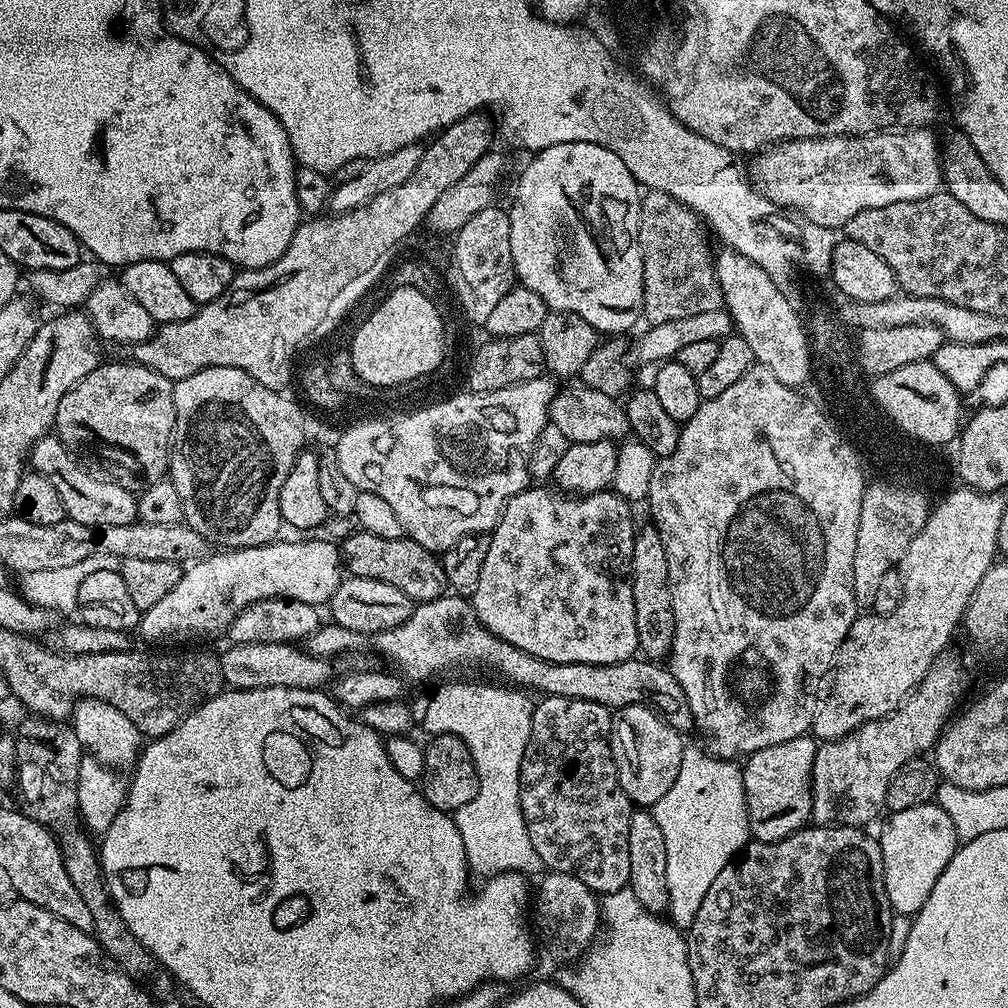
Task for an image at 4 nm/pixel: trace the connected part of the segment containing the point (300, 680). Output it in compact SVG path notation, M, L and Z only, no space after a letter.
M295 643L286 644L232 644L219 653L224 671L224 682L229 689L241 688L297 688L320 690L333 679L333 661L322 656L312 656Z

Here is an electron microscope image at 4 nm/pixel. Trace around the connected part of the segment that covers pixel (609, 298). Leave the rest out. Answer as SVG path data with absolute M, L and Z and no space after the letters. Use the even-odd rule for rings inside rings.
M562 142L558 146L543 148L535 153L532 160L524 168L520 181L516 184L516 205L510 208L510 258L514 258L514 270L516 280L523 287L534 290L542 302L553 312L563 312L570 316L577 316L590 326L598 334L604 332L628 332L636 323L641 323L644 310L644 267L640 257L640 239L638 238L638 222L640 221L640 202L642 199L641 185L626 170L626 162L614 154L614 150L606 150L606 146L598 146L594 142Z

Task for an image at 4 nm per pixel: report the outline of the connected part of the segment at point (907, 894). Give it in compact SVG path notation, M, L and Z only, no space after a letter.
M935 802L894 812L887 818L881 832L878 832L887 900L897 915L913 916L925 905L960 841L950 816Z

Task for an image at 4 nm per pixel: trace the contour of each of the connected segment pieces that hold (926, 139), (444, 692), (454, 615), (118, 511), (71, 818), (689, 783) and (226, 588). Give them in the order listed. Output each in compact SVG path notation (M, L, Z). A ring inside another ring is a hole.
M931 127L905 128L903 130L885 130L882 132L868 132L865 136L815 136L805 140L781 140L778 144L773 144L767 150L761 150L751 157L752 161L747 161L746 171L748 179L753 186L763 194L770 202L776 205L777 209L793 208L796 212L801 212L803 218L809 224L816 224L822 230L828 228L843 229L854 214L862 214L862 210L870 210L874 206L890 206L890 202L914 202L918 198L930 198L935 192L942 188L942 144L936 141L936 136L932 133Z
M452 682L441 683L444 685L428 696L430 707L426 710L422 728L428 734L452 733L472 755L478 790L466 806L456 809L454 813L468 863L472 866L489 864L492 870L496 870L503 865L500 864L503 860L535 861L534 842L530 842L520 805L520 767L530 742L533 697L515 687L448 683Z
M445 594L417 603L410 618L406 618L402 626L375 633L374 640L382 655L397 660L395 671L408 682L432 680L435 676L448 678L451 677L448 676L451 672L458 671L463 664L485 664L490 671L501 672L502 675L517 680L512 682L533 693L582 698L586 702L598 702L610 710L641 704L651 712L663 716L664 721L681 734L688 734L688 731L693 731L694 728L690 702L686 702L682 686L678 686L672 672L663 663L647 658L633 658L613 664L559 664L539 660L510 646L510 642L502 642L502 638L486 630L486 626L482 626L478 614L472 608L471 599L455 594Z
M55 434L40 439L30 453L31 471L42 474L58 490L58 498L62 498L65 517L74 522L82 522L82 526L105 528L106 526L126 526L137 523L138 496L127 483L119 479L103 480L92 472L87 472L68 452L63 440Z
M49 720L44 724L44 732L40 732L40 736L16 736L16 752L24 752L24 760L28 760L28 768L24 768L28 784L64 784L64 788L52 788L52 792L48 792L48 788L28 788L28 792L18 798L18 804L31 820L37 820L54 833L60 853L64 855L70 882L74 882L78 894L82 894L94 918L91 933L100 944L100 950L155 1000L167 1002L174 989L173 978L161 966L158 958L154 958L154 954L150 954L150 950L146 950L146 946L142 946L142 942L130 934L130 926L126 926L122 914L118 914L116 903L104 884L97 849L88 841L89 833L78 819L78 766L86 755L78 742L78 734L67 723Z
M685 747L682 766L678 766L678 778L674 778L674 786L670 786L664 797L658 798L658 802L650 808L652 817L662 830L662 838L666 838L667 915L671 923L681 930L691 928L694 918L698 918L702 898L706 898L706 890L710 890L714 878L718 878L724 867L744 851L744 845L750 840L741 765L728 758L713 756L703 747L700 748Z
M296 538L300 540L284 540L277 539L270 544L259 544L256 548L237 548L235 550L222 550L218 556L205 555L203 558L197 559L195 562L189 563L183 569L178 578L178 586L174 586L174 590L170 590L170 594L163 596L159 602L154 602L154 606L143 609L138 625L138 632L141 632L148 640L192 640L195 636L216 636L227 633L228 627L234 622L234 618L238 618L238 614L246 606L250 606L259 600L297 600L298 602L306 602L307 604L315 604L317 606L327 605L332 599L334 590L339 586L342 579L342 552L339 547L336 548L328 540L308 540L312 538Z

